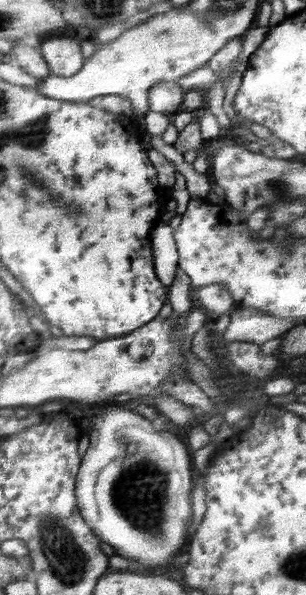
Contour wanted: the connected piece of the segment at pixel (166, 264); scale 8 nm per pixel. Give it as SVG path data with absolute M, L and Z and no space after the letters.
M160 222L152 235L158 275L163 284L170 288L175 283L180 269L180 250L176 229L176 222Z

